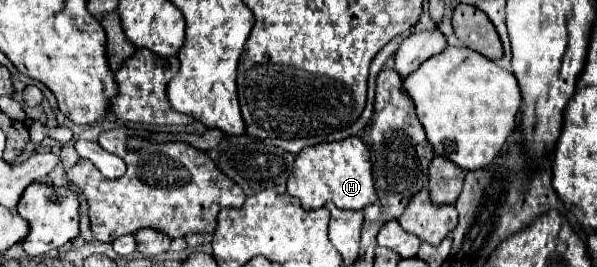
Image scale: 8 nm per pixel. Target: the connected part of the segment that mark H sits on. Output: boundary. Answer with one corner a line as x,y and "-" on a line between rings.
347,137
343,141
305,147
295,157
293,171
287,179
287,193
297,197
303,209
319,209
327,201
333,201
339,209
365,209
377,201
367,145
361,137

